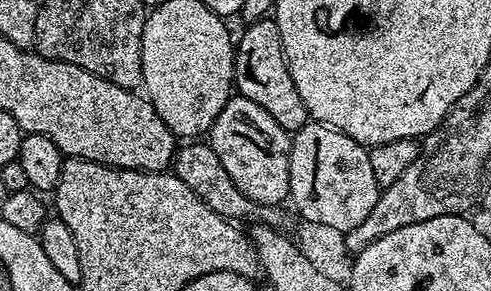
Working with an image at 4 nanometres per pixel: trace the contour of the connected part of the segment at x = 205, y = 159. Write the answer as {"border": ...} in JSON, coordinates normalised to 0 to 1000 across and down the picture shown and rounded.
{"border":[[[379,488],[360,512],[350,553],[350,588],[375,625],[426,715],[440,722],[456,753],[470,763],[532,763],[536,770],[572,773],[574,715],[556,701],[525,701],[503,680],[495,660],[464,612],[464,584],[456,584],[456,557],[440,543],[440,515],[428,509],[420,488]]]}

